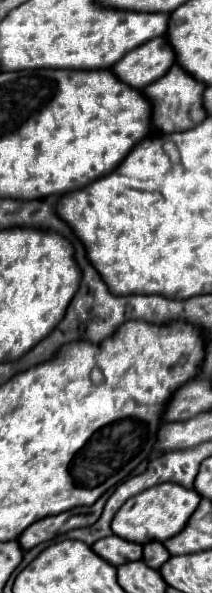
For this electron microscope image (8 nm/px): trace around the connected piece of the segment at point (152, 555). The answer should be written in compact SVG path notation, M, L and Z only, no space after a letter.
M148 542L148 544L144 544L144 562L150 568L158 570L168 558L170 558L170 552L164 548L162 542Z

